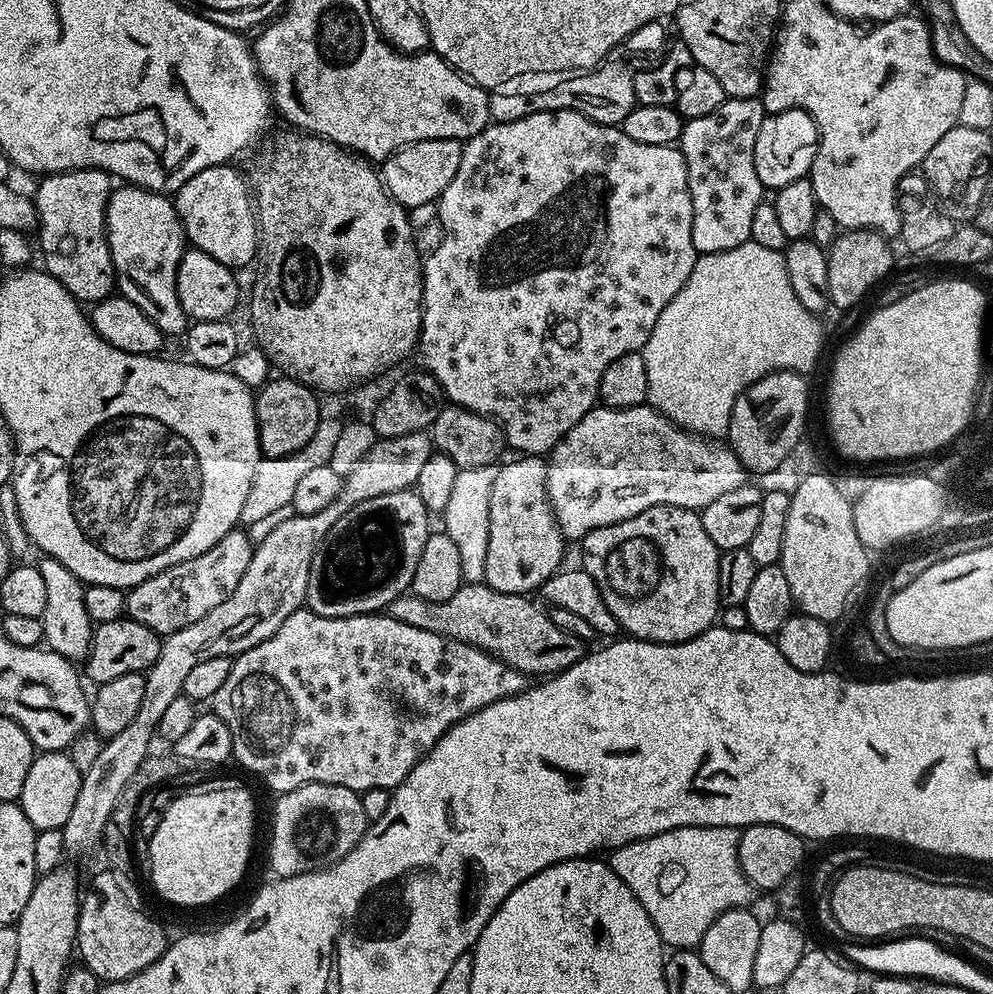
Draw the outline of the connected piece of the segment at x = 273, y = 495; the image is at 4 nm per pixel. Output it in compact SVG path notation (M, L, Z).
M321 419L318 430L314 430L314 438L310 438L310 442L306 442L306 446L302 446L302 450L282 458L273 456L261 458L258 462L258 470L254 470L254 482L250 482L250 494L246 494L246 503L242 505L240 524L249 526L254 522L261 521L266 514L271 514L274 510L291 504L294 490L298 487L298 482L302 477L310 470L315 470L318 466L330 462L341 427L339 419Z

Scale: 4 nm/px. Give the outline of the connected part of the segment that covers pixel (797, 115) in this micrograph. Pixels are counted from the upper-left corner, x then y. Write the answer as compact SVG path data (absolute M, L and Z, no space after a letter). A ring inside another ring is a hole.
M791 108L785 112L773 112L765 115L762 130L758 130L758 142L754 142L754 170L758 170L758 178L765 189L777 190L788 183L807 177L812 170L816 157L816 147L820 144L820 131L816 128L814 118L801 108Z

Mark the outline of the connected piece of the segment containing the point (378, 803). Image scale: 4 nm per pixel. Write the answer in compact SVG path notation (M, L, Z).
M304 784L277 795L276 809L272 812L272 841L268 844L268 860L276 871L273 873L277 877L297 876L337 864L358 846L369 823L386 814L391 797L387 788L366 790L361 795L333 784Z

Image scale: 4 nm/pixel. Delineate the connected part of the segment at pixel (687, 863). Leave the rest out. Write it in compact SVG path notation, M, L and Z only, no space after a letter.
M675 828L674 830L666 830L662 834L654 834L650 838L642 838L641 840L632 840L626 846L611 849L610 855L607 857L606 863L612 867L614 874L618 874L618 878L622 878L626 882L626 886L630 886L630 890L638 898L638 902L642 902L642 906L646 910L646 914L650 914L650 918L654 922L654 926L658 930L661 940L672 950L692 950L699 945L701 938L706 934L706 930L710 930L710 926L723 912L730 908L743 908L749 902L748 899L754 895L754 889L749 884L748 879L744 877L744 871L740 865L740 859L737 858L738 842L740 841L740 832L734 828Z

